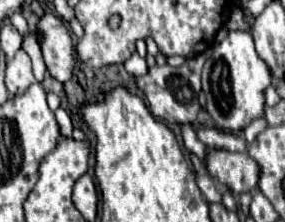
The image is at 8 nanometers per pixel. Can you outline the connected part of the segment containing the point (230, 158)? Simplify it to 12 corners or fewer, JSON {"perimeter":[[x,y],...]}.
{"perimeter":[[209,150],[207,172],[237,194],[259,182],[247,152]]}

